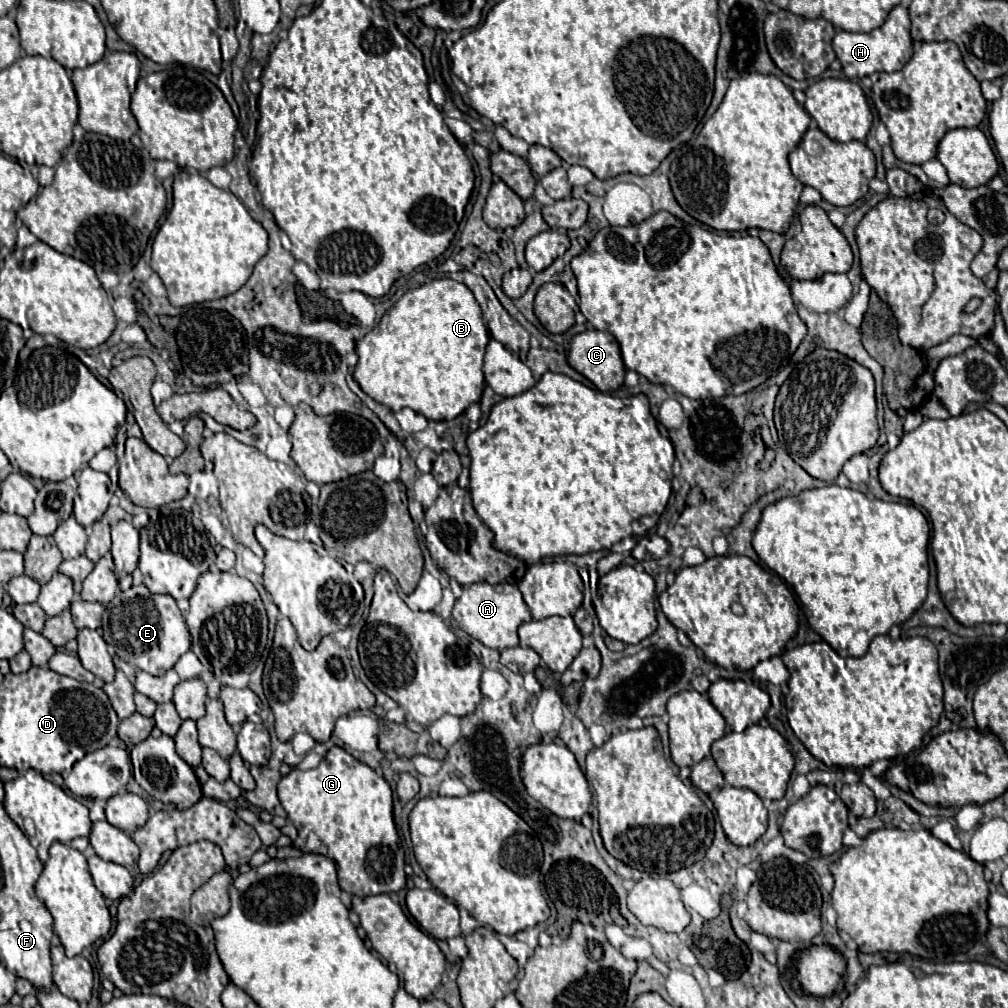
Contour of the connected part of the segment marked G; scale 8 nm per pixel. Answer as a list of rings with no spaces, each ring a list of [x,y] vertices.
[[[330,748],[318,768],[288,772],[278,784],[278,798],[298,830],[294,846],[306,850],[306,836],[314,832],[326,846],[326,856],[336,862],[342,890],[364,898],[398,892],[406,886],[404,852],[398,846],[392,818],[390,784],[344,748]]]

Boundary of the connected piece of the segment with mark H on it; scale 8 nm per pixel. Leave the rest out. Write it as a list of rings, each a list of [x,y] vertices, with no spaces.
[[[898,4],[890,10],[886,22],[872,32],[846,32],[838,30],[834,40],[834,52],[842,64],[842,70],[848,78],[862,78],[874,72],[896,72],[912,58],[912,38],[910,38],[910,18],[908,8]]]

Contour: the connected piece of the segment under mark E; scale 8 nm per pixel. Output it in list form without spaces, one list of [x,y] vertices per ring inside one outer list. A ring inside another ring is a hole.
[[[144,584],[130,586],[108,602],[102,616],[102,630],[104,640],[122,660],[152,676],[164,676],[190,650],[190,632],[176,600],[172,596],[154,596]]]

